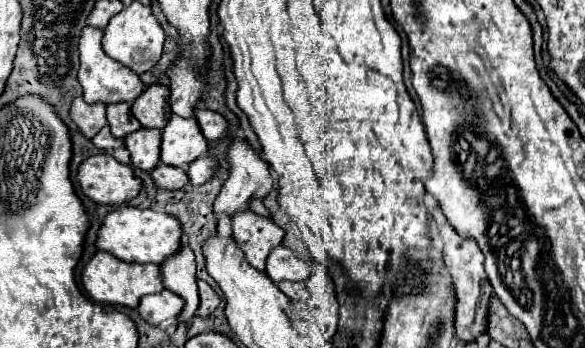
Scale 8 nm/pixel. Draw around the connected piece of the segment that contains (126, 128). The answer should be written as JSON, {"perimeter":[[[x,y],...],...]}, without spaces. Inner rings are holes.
{"perimeter":[[[108,105],[108,125],[116,139],[124,139],[142,127],[130,113],[130,105]]]}

